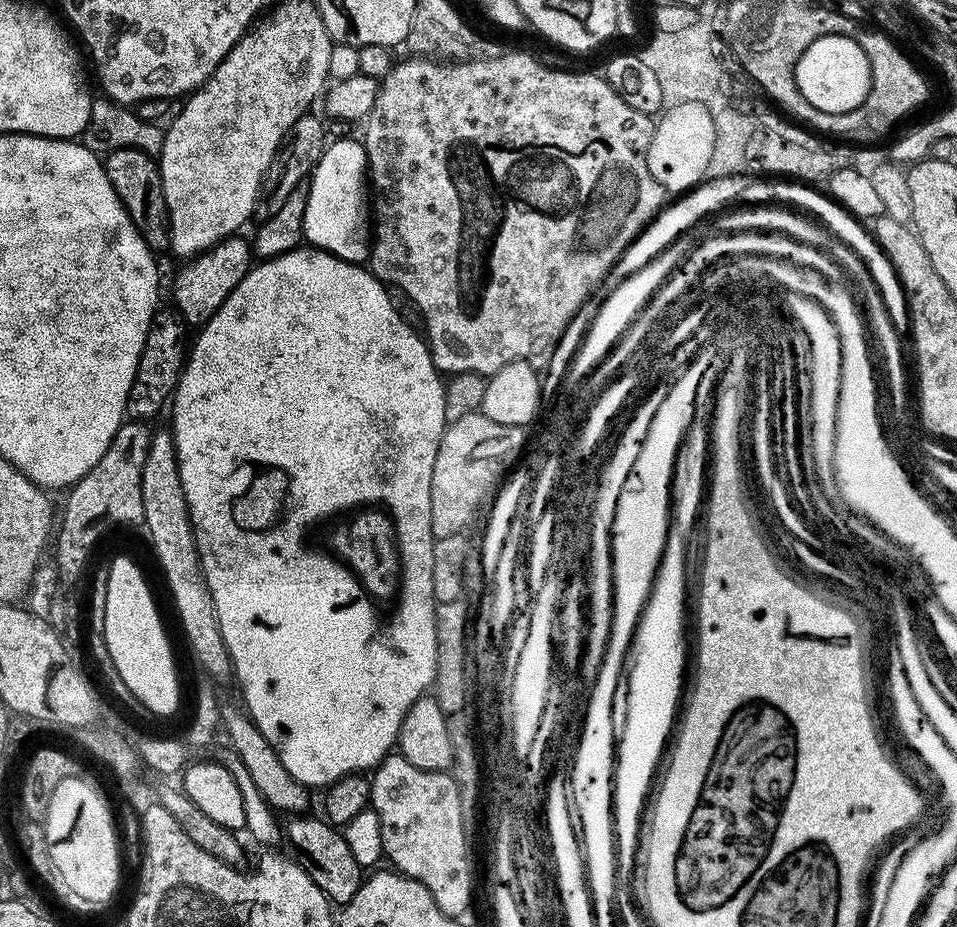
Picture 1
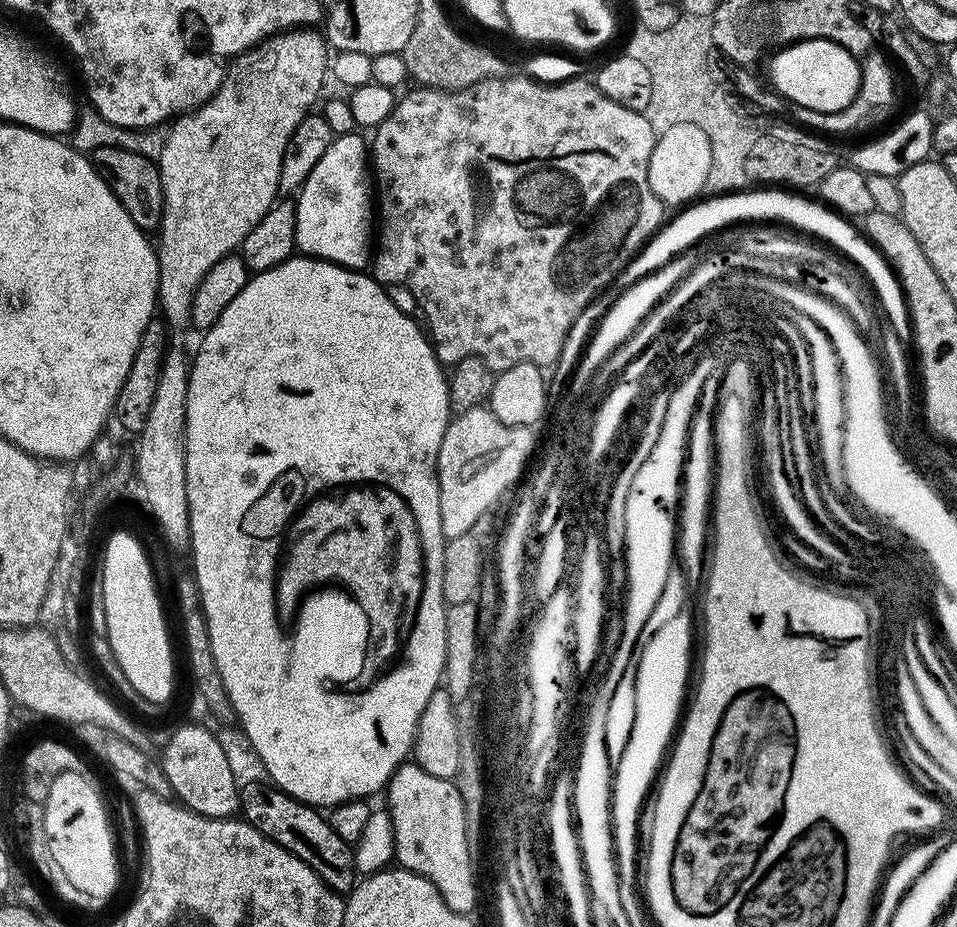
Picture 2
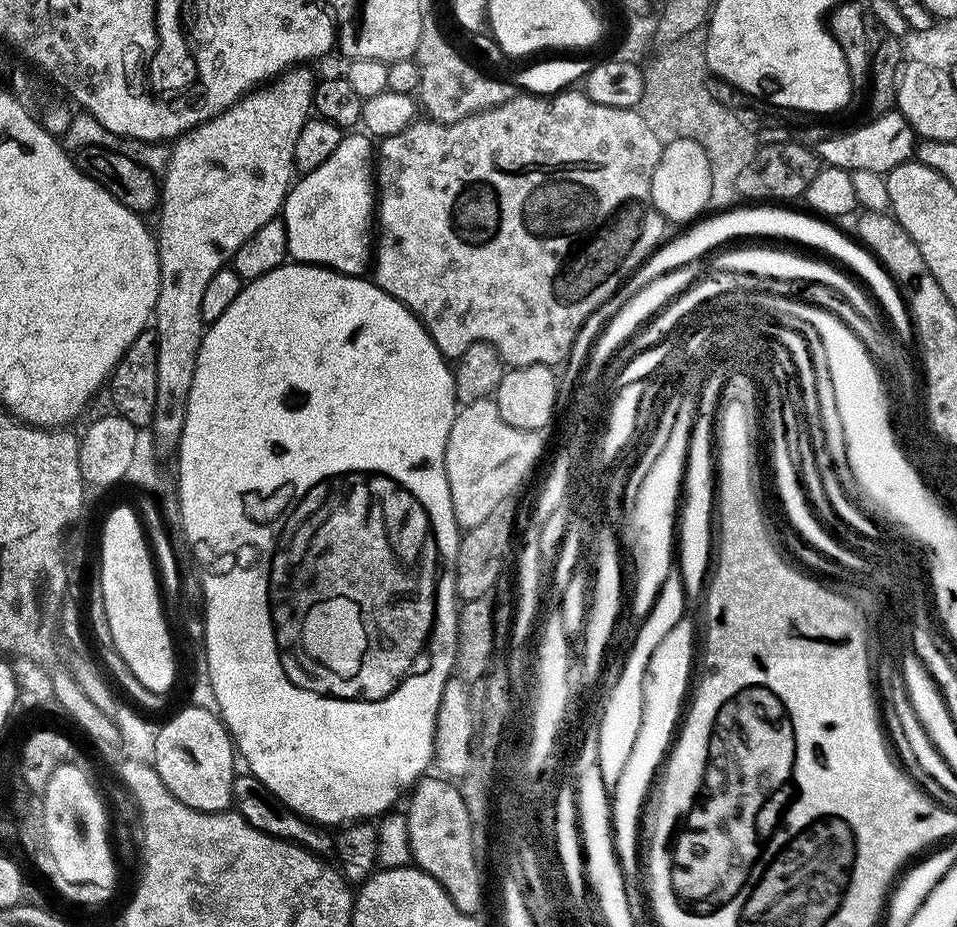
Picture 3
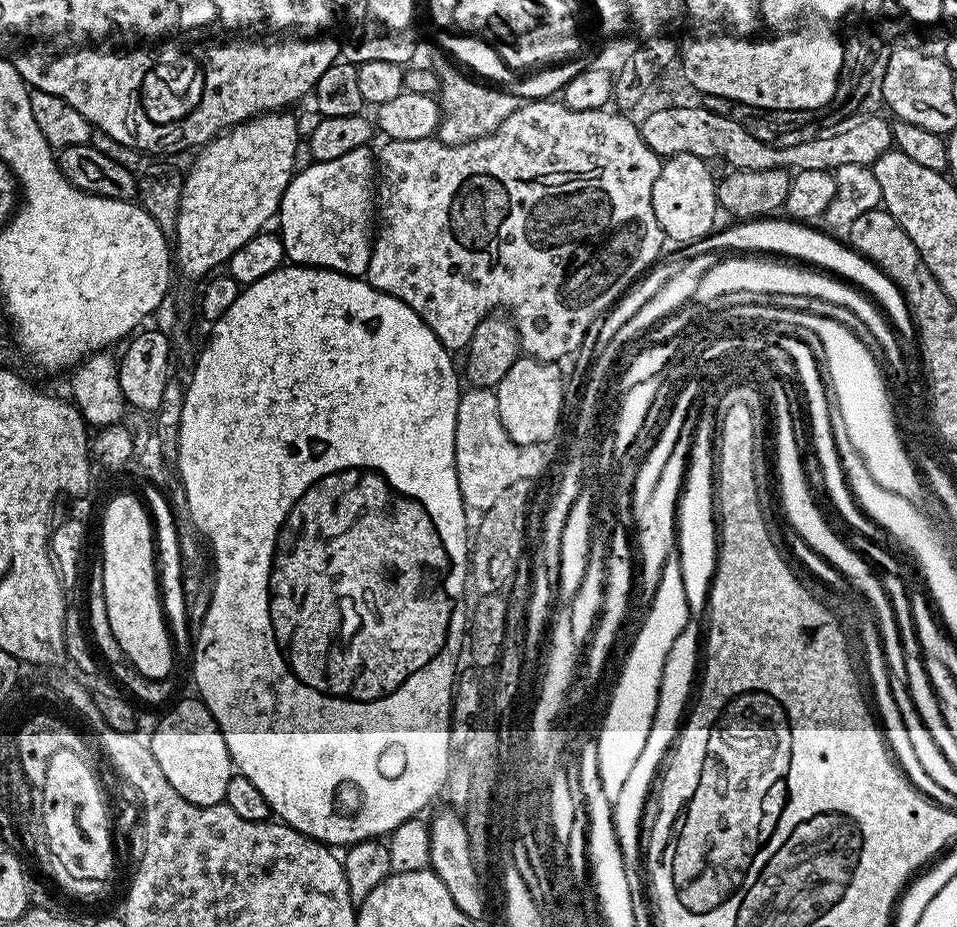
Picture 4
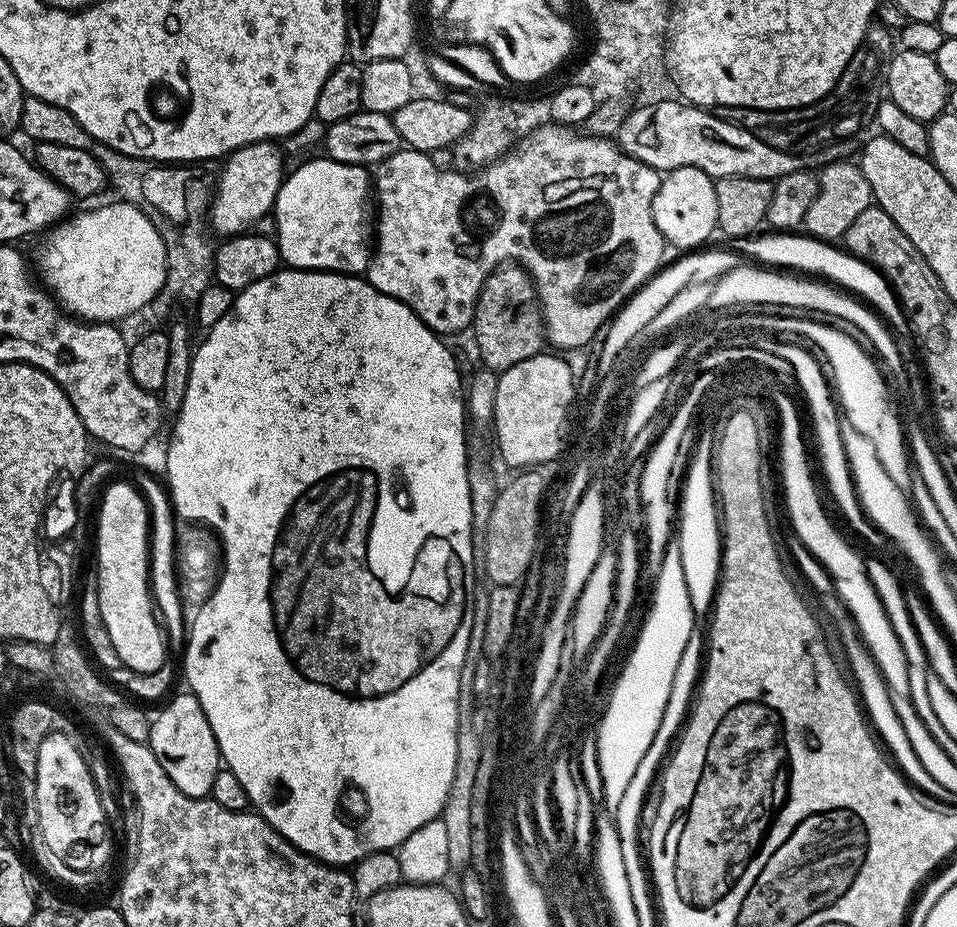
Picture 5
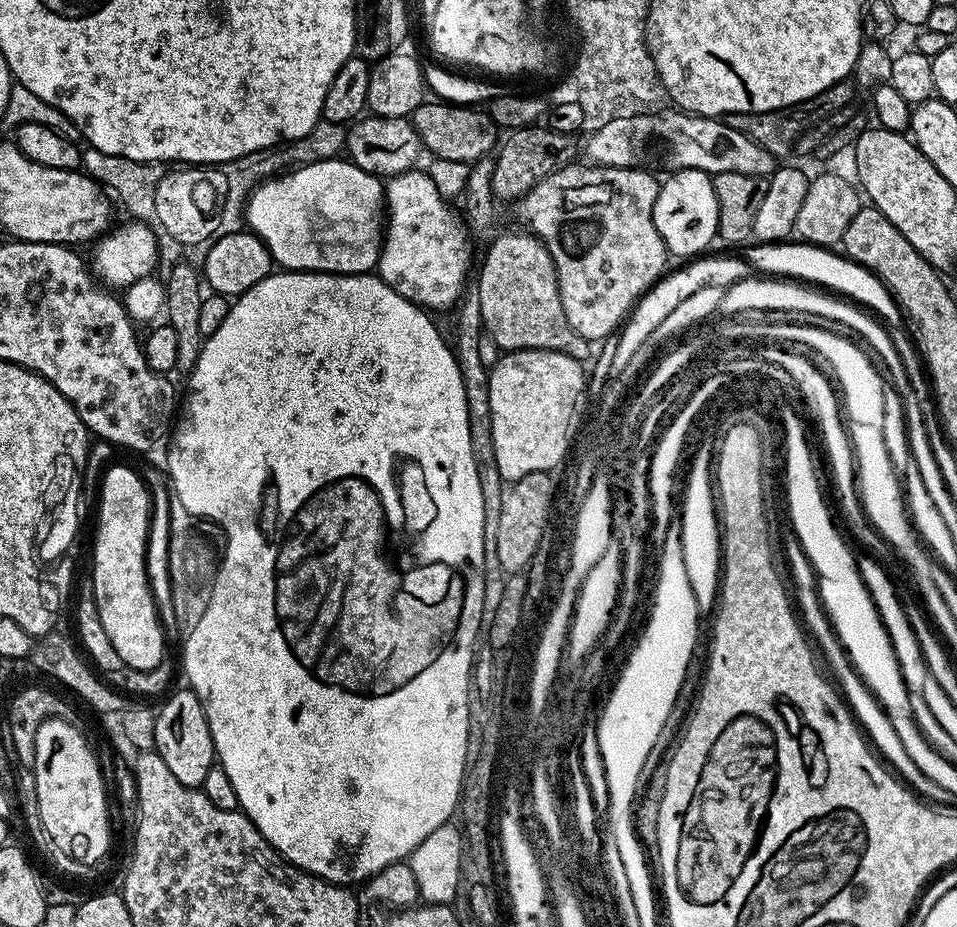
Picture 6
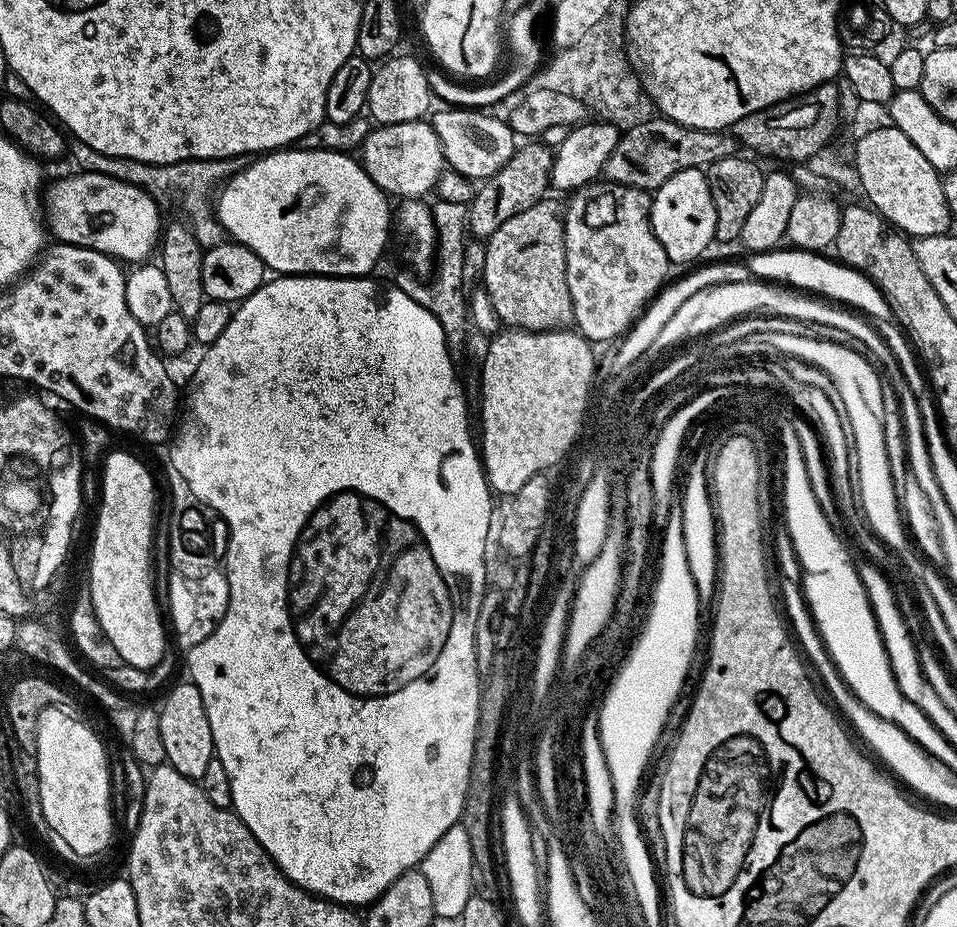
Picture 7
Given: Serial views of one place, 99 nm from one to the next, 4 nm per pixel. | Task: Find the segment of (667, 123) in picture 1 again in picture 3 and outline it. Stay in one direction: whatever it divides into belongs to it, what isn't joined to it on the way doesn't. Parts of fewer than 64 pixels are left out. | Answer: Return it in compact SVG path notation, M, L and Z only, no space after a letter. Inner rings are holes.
M687 134L669 139L661 147L658 166L652 179L652 201L664 217L676 226L688 226L705 215L712 202L712 164L706 150ZM704 207L706 209L704 209Z

